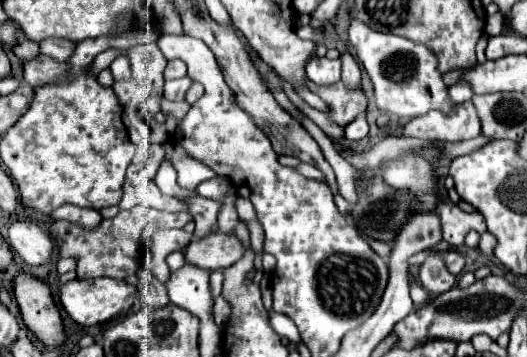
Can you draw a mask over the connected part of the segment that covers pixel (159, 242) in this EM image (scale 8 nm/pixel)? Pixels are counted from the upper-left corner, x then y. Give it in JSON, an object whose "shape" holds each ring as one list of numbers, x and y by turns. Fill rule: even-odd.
{"shape":[[160,229,156,237,152,237,152,251,154,251,154,261,152,261,152,271,158,281,166,281,168,277,168,265,166,265,166,255,172,251,182,251,190,241,192,233,186,233,184,229]]}

